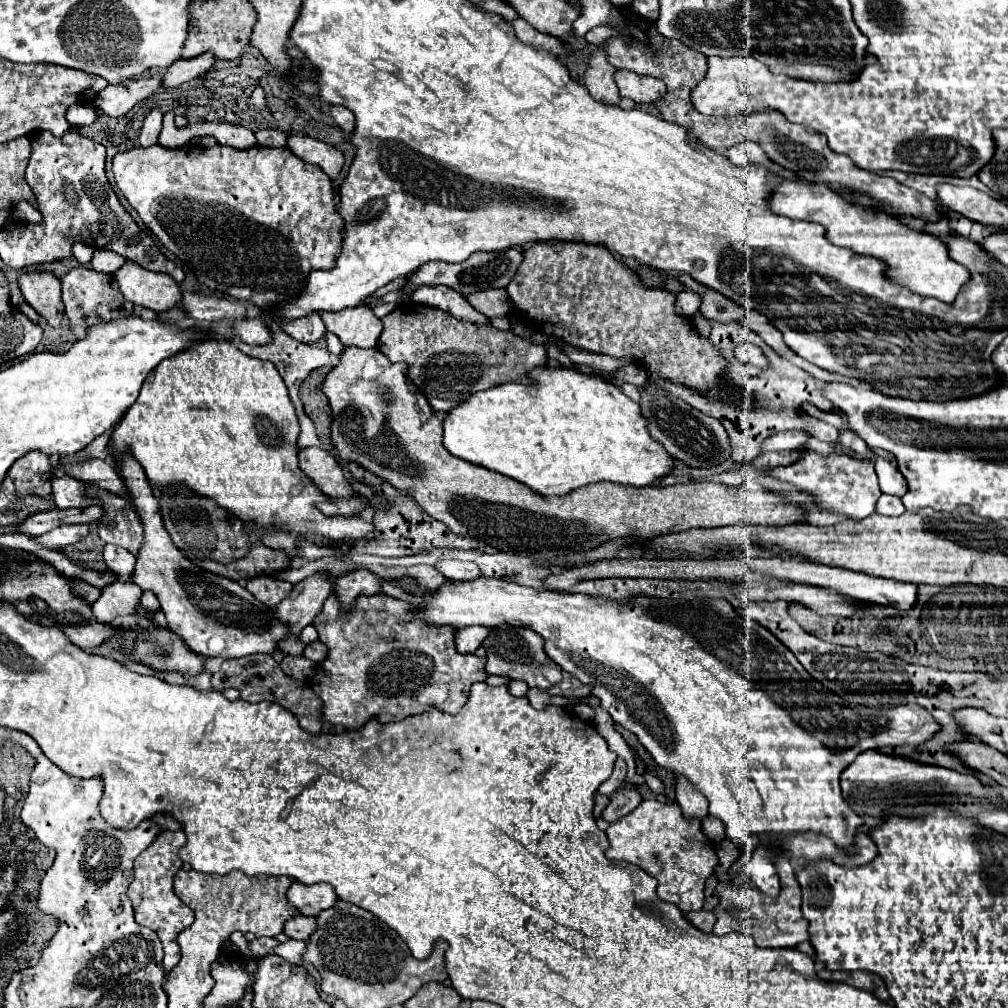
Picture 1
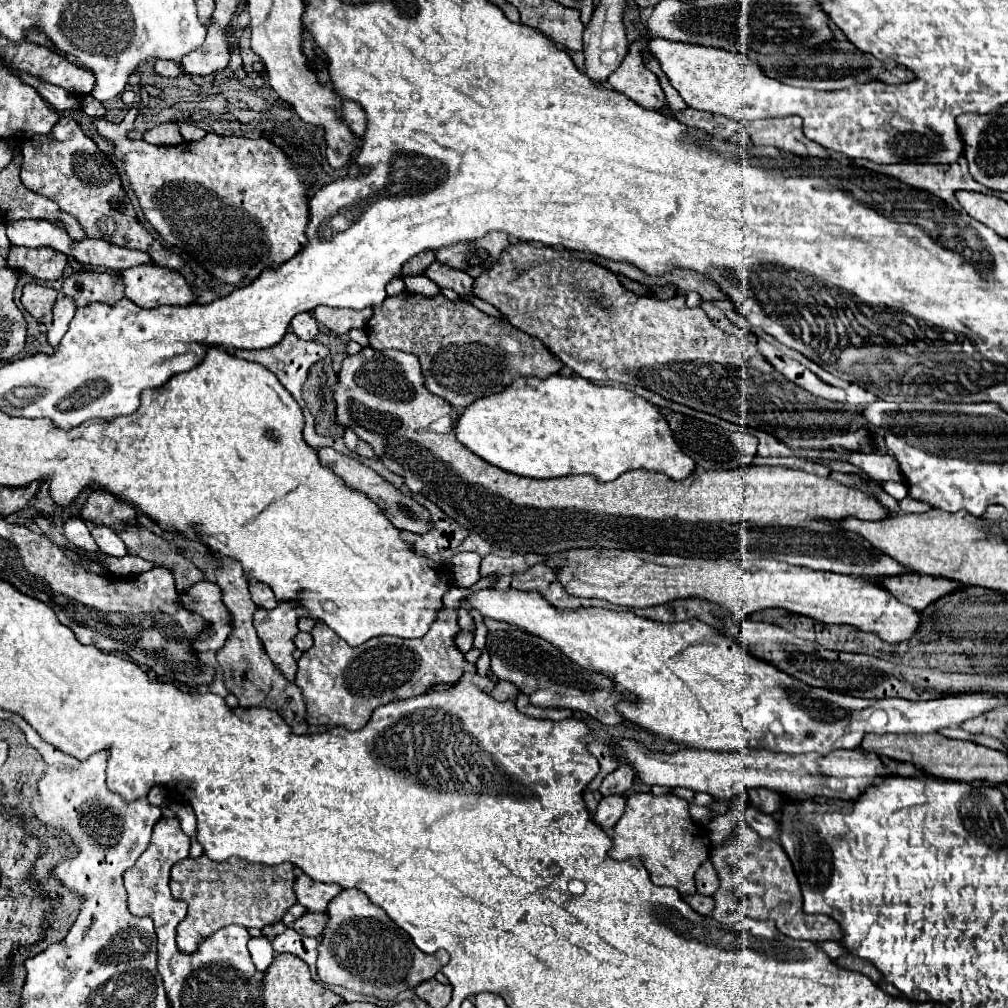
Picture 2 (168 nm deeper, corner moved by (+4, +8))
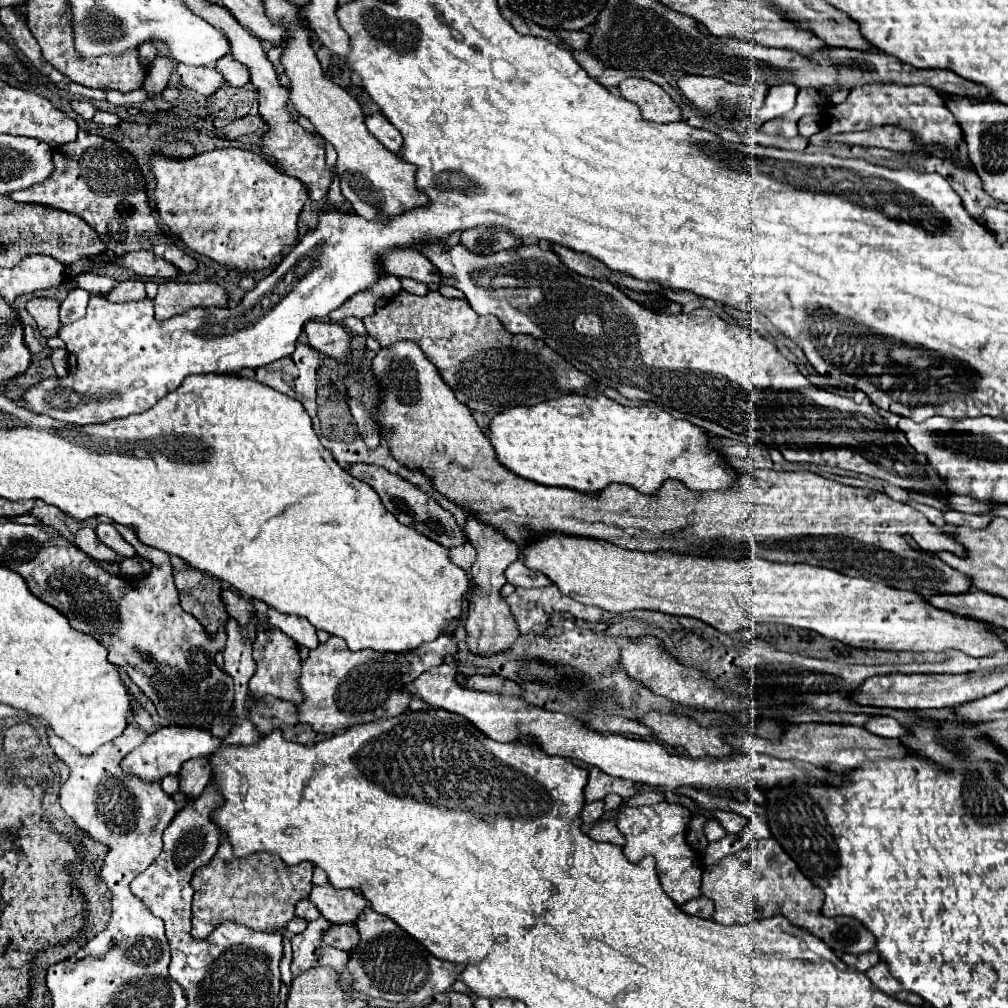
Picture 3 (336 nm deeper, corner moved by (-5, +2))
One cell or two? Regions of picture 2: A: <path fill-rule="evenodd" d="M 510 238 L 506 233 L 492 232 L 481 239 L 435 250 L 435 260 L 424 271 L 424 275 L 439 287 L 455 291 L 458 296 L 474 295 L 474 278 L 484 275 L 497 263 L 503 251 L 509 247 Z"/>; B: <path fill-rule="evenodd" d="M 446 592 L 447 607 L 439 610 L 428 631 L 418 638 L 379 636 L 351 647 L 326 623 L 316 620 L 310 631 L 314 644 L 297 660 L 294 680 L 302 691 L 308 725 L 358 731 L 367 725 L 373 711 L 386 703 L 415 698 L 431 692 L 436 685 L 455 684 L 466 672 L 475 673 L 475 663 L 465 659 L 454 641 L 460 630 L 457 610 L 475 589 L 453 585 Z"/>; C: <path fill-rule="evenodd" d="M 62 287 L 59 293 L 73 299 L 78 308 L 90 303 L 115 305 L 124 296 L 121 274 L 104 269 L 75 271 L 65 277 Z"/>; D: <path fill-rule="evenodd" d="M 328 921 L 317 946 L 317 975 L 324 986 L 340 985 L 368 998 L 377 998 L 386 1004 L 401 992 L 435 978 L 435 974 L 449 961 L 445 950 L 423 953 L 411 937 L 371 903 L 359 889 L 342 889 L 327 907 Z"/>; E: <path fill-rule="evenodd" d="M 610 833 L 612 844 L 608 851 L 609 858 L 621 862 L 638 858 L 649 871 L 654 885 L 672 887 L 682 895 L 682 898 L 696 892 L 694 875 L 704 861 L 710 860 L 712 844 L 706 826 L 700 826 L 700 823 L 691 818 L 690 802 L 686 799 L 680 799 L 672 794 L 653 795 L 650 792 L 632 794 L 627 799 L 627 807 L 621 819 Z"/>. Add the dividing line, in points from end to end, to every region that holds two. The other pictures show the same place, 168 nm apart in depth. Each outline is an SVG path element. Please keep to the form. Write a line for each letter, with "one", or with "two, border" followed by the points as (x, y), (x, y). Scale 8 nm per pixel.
A: two, border (434, 261), (462, 270), (473, 278)
B: one
C: one
D: one
E: one

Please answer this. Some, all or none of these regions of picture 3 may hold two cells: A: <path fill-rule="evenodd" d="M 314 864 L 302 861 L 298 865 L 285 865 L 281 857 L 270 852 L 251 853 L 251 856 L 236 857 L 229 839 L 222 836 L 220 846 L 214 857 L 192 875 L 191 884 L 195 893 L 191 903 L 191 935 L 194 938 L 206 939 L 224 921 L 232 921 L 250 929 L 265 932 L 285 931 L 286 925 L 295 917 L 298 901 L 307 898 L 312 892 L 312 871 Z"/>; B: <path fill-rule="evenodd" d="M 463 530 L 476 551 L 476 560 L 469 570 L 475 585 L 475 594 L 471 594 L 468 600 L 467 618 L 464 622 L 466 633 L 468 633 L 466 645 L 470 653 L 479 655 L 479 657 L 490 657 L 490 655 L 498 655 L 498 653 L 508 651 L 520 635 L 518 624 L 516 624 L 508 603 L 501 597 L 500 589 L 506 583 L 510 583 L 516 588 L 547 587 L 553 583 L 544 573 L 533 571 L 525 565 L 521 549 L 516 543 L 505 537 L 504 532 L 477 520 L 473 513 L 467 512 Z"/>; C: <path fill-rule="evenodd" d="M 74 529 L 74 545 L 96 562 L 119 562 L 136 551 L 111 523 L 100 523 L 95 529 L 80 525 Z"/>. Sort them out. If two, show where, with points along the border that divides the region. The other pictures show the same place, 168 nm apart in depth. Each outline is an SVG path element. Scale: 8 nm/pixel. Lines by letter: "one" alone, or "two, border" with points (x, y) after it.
A: one
B: two, border (521, 558), (519, 557), (514, 560), (505, 569), (504, 573), (507, 582)
C: two, border (95, 530), (95, 534), (112, 548), (120, 558)

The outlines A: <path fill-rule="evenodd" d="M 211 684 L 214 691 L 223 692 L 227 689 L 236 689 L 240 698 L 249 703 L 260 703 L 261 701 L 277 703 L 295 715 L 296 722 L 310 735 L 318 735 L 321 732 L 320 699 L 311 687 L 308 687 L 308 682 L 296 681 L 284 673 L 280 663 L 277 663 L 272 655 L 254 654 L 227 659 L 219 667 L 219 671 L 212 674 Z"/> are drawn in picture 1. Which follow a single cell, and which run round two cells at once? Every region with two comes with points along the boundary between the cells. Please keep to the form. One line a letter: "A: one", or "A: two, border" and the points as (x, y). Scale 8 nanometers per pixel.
A: one

